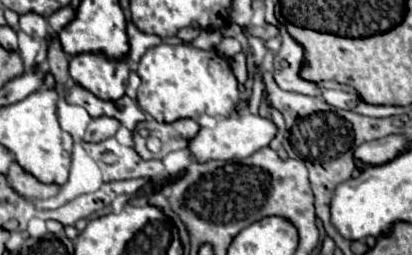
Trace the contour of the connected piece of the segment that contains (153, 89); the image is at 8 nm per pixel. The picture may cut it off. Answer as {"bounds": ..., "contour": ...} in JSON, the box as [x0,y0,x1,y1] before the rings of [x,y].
{"bounds":[136,46,240,122],"contour":[[[156,46],[156,48],[150,48],[138,62],[138,76],[140,76],[140,88],[138,88],[138,96],[136,96],[136,102],[138,106],[148,112],[154,120],[158,122],[176,122],[176,120],[184,120],[184,118],[200,118],[202,114],[206,116],[230,116],[236,108],[236,104],[240,102],[240,92],[238,92],[238,80],[230,68],[230,60],[218,60],[220,54],[216,50],[200,50],[200,48],[190,48],[190,46]]]}

